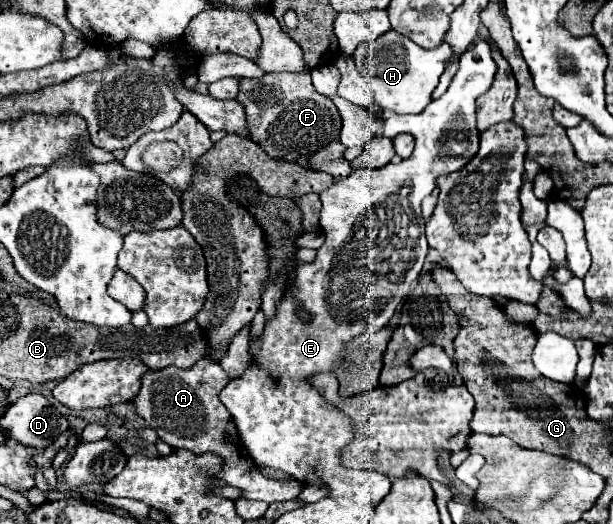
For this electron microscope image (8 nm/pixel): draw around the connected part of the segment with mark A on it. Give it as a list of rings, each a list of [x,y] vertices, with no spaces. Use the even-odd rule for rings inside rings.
[[[202,358],[192,368],[176,368],[168,366],[162,370],[148,370],[142,376],[142,386],[138,396],[132,400],[136,414],[140,414],[150,428],[154,428],[166,444],[174,448],[188,450],[192,454],[216,454],[222,460],[222,468],[216,478],[228,486],[240,490],[240,498],[248,500],[262,500],[262,502],[282,502],[282,500],[296,500],[298,494],[304,490],[304,484],[296,480],[276,480],[266,478],[260,468],[250,460],[250,454],[244,450],[234,418],[228,414],[226,406],[220,402],[218,394],[228,384],[226,372],[212,360]]]

